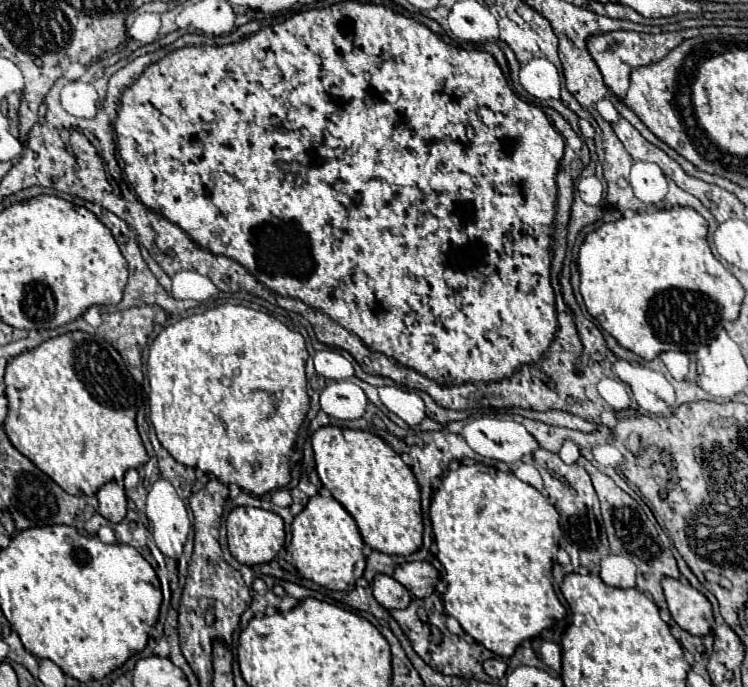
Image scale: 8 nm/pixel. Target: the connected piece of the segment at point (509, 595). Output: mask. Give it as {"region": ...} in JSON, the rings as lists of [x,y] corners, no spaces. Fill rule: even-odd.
{"region":[[[463,462],[443,478],[441,488],[431,500],[429,516],[435,532],[437,560],[443,566],[441,576],[447,584],[443,594],[445,612],[457,618],[475,642],[497,656],[509,658],[523,640],[539,636],[565,616],[565,608],[551,584],[553,548],[563,531],[559,528],[557,510],[539,490],[521,482],[513,472],[501,472],[479,462]]]}

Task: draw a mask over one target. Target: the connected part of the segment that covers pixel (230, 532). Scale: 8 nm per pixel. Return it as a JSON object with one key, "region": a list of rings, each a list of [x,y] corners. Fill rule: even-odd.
{"region":[[[237,506],[229,516],[227,516],[227,542],[231,554],[247,566],[255,564],[265,564],[271,562],[277,552],[283,548],[285,542],[285,526],[283,518],[275,512],[263,510],[263,508],[253,508],[253,506]]]}

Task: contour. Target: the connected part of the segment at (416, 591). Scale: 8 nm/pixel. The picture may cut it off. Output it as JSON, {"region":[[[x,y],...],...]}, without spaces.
{"region":[[[405,562],[395,568],[393,578],[401,582],[415,598],[427,598],[439,582],[439,572],[429,562]]]}

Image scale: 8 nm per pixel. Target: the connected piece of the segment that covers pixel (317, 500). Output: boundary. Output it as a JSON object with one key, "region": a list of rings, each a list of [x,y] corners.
{"region":[[[313,496],[307,506],[295,516],[291,524],[291,544],[287,554],[293,556],[299,574],[329,590],[353,590],[355,582],[363,576],[365,556],[361,552],[363,540],[351,514],[335,500]]]}

